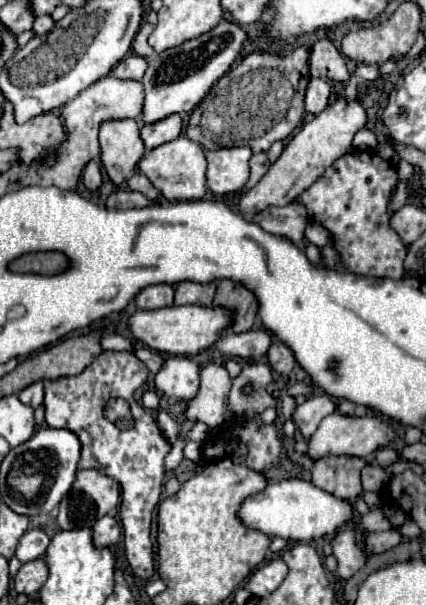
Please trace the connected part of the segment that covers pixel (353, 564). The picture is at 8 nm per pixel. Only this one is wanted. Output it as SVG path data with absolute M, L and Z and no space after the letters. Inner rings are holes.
M349 526L343 532L339 532L333 538L331 546L333 546L333 556L339 562L337 572L341 578L345 578L345 580L351 578L365 564L365 556L355 542L355 526Z

